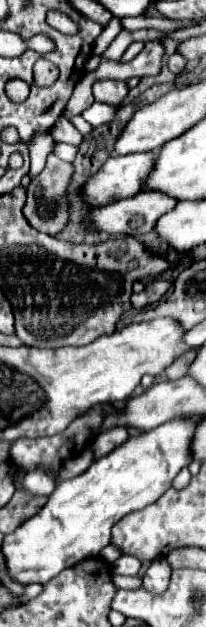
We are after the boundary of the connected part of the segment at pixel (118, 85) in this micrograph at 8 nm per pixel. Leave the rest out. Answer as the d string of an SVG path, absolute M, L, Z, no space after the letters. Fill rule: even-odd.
M97 80L93 84L93 96L97 102L119 106L127 96L127 84L123 80Z

